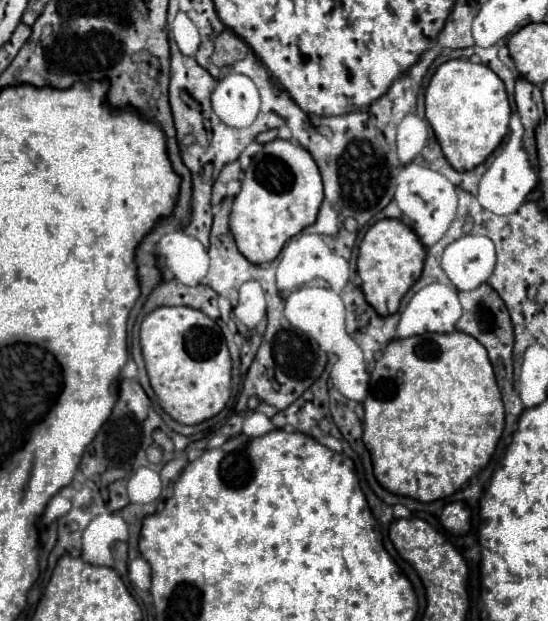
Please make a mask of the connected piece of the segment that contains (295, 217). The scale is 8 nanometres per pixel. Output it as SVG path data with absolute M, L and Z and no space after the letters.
M284 139L266 143L244 171L242 189L230 213L230 233L240 253L256 265L274 261L290 237L316 221L322 199L322 179L312 155Z

